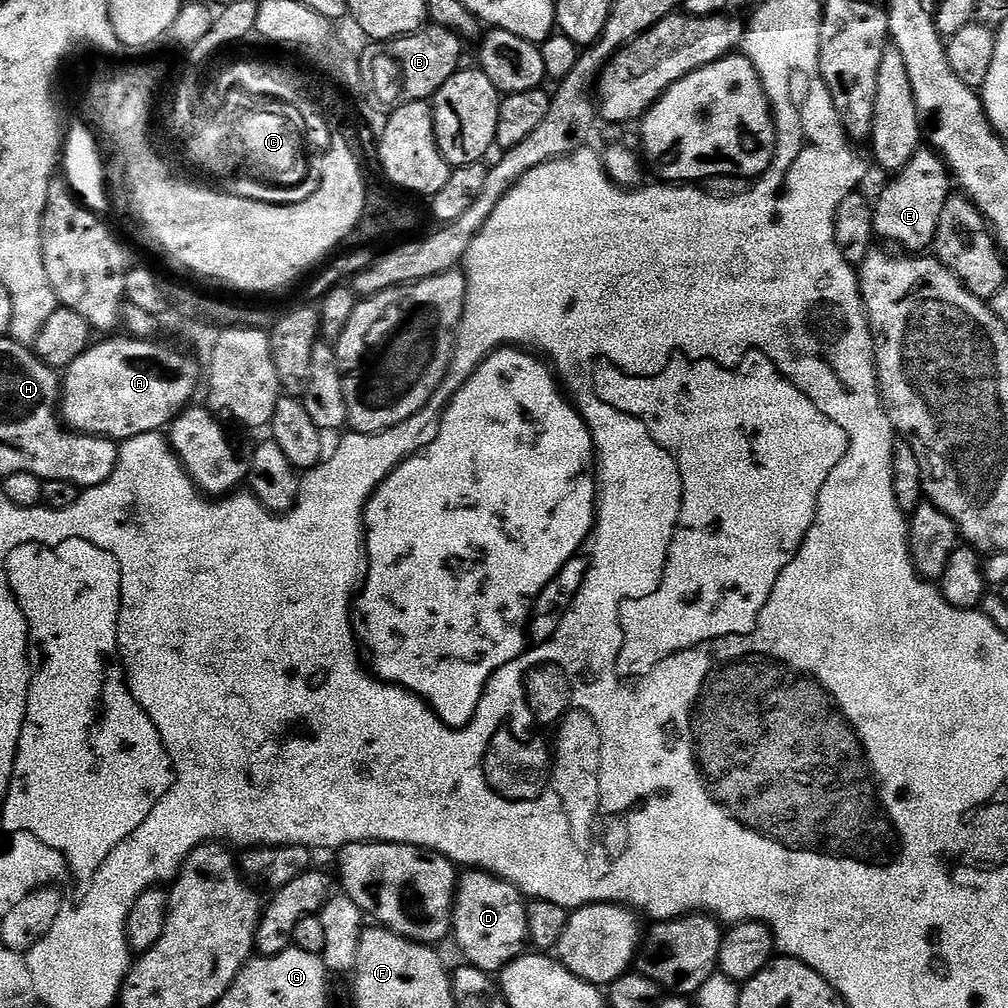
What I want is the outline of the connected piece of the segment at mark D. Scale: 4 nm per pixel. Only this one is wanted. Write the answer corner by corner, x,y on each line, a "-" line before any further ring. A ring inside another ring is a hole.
465,871
457,879
456,905
452,908
452,936
464,951
463,959
478,970
499,974
509,962
525,955
529,943
527,909
524,893
509,880
501,880
491,872

